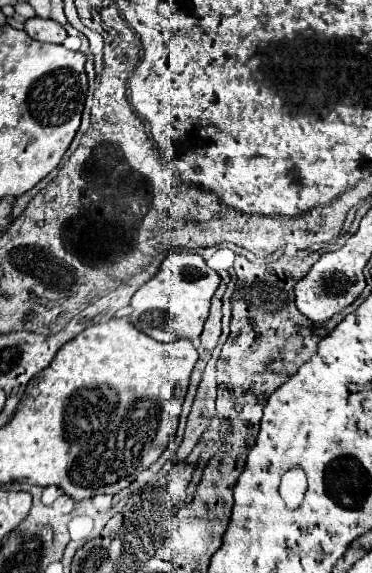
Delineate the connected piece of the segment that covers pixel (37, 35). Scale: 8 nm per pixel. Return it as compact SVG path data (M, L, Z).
M39 16L29 18L25 22L25 32L33 40L39 40L39 42L57 42L57 44L61 44L67 38L67 32L59 22L51 20L51 18L45 20L45 18L39 18Z

